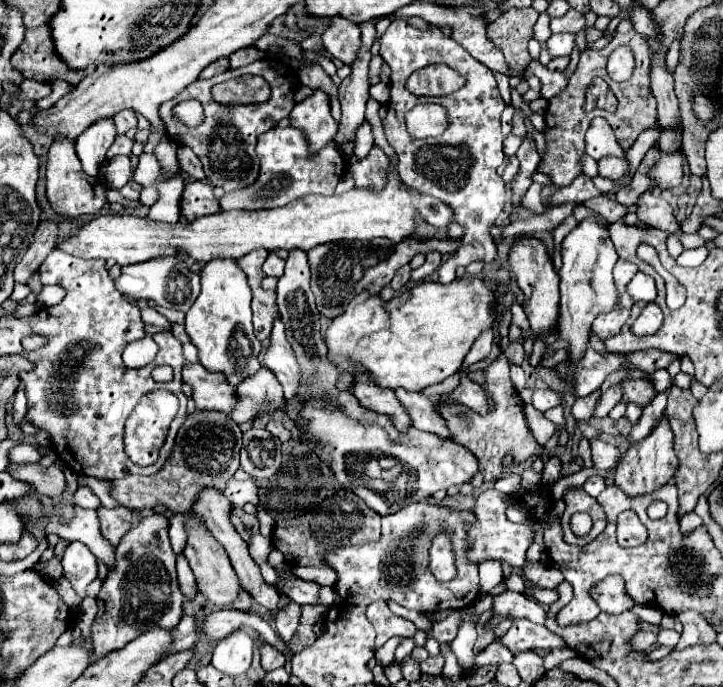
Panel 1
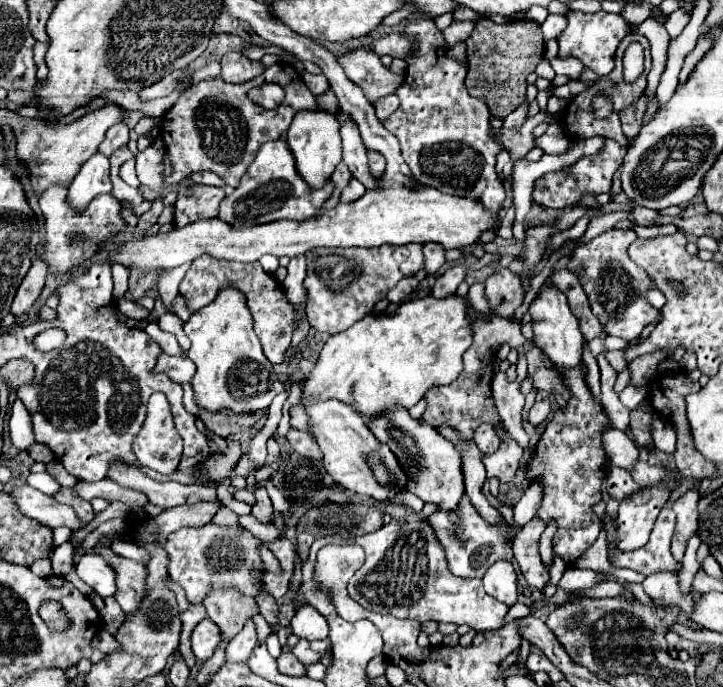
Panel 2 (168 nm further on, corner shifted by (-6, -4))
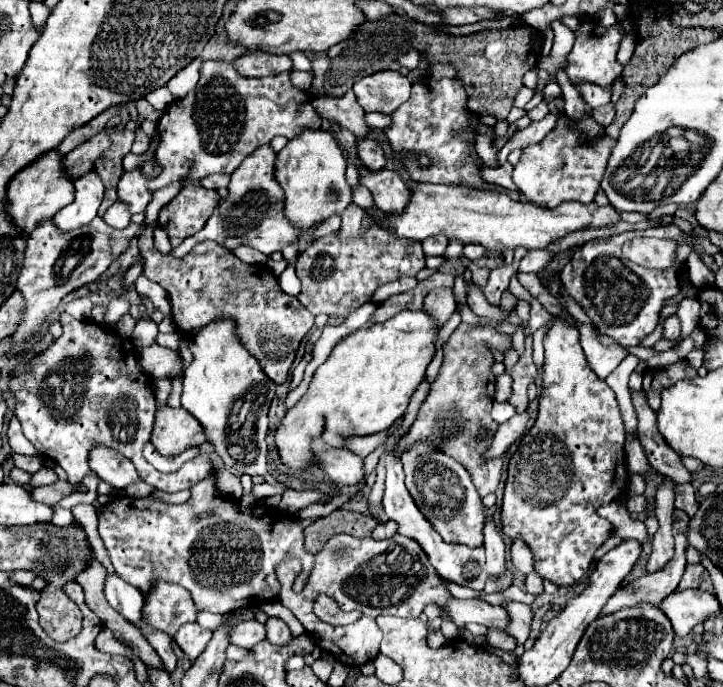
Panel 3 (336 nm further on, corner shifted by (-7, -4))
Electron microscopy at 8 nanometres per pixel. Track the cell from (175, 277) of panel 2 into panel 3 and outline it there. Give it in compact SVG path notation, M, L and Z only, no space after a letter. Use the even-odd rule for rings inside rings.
M263 145L249 157L245 157L231 175L229 195L217 205L203 231L187 237L181 245L177 245L171 251L171 257L183 259L197 243L205 239L217 241L219 245L229 249L249 245L263 255L283 251L287 245L291 245L299 235L299 227L291 227L291 223L287 223L287 217L283 215L283 189L279 187L279 183L275 183L275 155L277 153L271 149L271 145Z

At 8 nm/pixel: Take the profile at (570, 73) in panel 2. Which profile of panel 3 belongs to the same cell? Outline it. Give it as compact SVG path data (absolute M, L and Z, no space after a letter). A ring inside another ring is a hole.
M579 83L577 89L579 89L581 97L585 99L585 103L591 107L601 107L611 101L611 93L605 87L599 87L593 83Z

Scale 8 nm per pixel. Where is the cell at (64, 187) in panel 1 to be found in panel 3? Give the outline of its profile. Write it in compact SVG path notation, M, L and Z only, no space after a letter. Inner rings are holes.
M97 217L97 223L89 223L87 227L75 231L59 231L53 219L47 219L47 223L39 223L39 227L35 227L35 231L27 239L25 263L21 277L17 281L17 289L23 293L27 309L13 339L21 341L27 335L35 333L69 291L87 285L91 281L97 281L107 271L107 267L121 253L125 253L131 239L139 231L141 227L135 223L129 223L129 227L121 231L113 229L107 223L103 223L103 217Z

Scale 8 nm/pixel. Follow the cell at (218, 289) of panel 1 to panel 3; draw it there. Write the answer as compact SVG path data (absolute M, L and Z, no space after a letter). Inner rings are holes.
M217 319L215 323L209 323L207 327L201 327L193 337L191 337L191 351L193 351L193 361L185 369L183 377L183 395L181 395L181 405L199 419L199 423L207 431L207 439L215 445L217 453L221 455L223 463L227 467L235 467L241 459L241 473L247 475L267 475L267 409L275 397L277 385L267 379L261 363L243 347L239 335L235 333L235 321L227 319Z

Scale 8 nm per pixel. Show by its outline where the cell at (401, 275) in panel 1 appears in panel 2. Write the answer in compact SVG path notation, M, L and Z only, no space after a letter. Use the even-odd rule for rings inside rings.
M406 277L406 279L402 279L402 281L386 295L386 299L388 299L390 303L400 303L400 301L404 301L418 285L420 285L420 283L418 283L416 277Z

